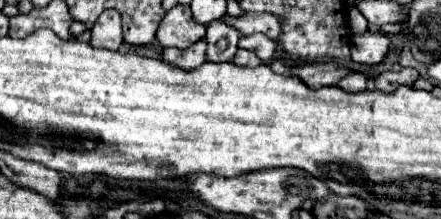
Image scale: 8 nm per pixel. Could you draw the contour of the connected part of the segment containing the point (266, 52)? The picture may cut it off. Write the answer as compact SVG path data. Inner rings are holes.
M252 34L252 36L242 36L240 38L240 48L246 48L246 50L256 52L256 56L264 64L270 64L272 58L274 58L274 52L276 52L276 42L272 42L264 34Z

